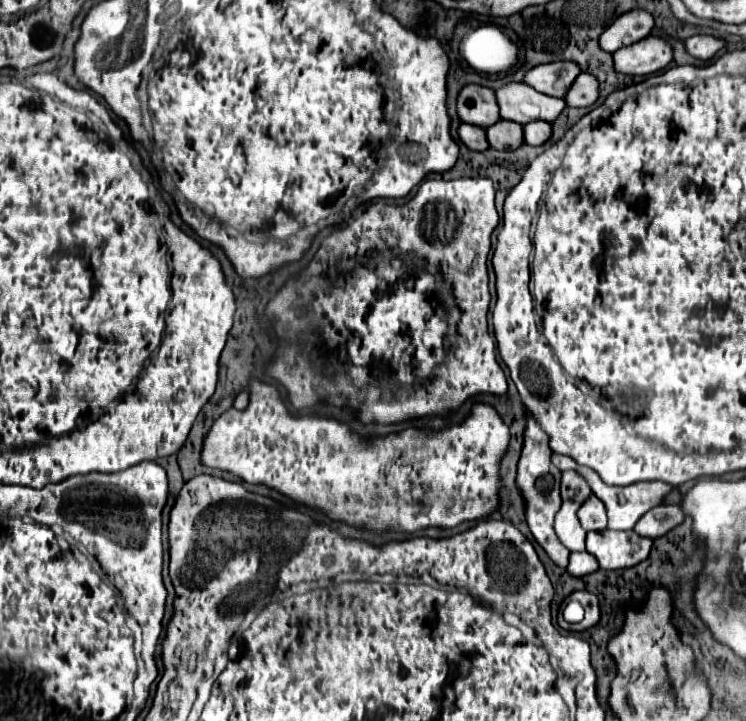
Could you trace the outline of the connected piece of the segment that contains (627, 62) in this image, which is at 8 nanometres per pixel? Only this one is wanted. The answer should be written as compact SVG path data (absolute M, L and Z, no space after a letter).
M648 36L636 44L630 44L614 52L614 66L622 74L648 76L672 62L672 46L660 36Z

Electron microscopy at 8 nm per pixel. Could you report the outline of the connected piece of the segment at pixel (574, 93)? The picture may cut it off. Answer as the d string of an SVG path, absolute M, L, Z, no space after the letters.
M582 72L578 80L572 84L570 92L566 94L566 104L576 106L576 108L586 108L592 106L598 100L598 78L594 78L588 72Z

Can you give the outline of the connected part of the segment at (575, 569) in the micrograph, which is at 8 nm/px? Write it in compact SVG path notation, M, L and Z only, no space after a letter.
M572 552L570 554L570 564L568 564L568 572L572 576L586 576L586 574L592 574L594 570L598 570L598 560L588 554L588 552Z

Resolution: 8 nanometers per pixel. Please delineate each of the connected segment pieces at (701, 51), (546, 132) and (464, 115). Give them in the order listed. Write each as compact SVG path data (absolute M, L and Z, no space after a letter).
M696 34L686 40L686 50L700 60L710 60L724 46L726 46L726 40L714 38L708 34Z
M536 120L536 122L530 122L524 126L524 140L530 146L542 146L550 136L552 136L552 124L550 122Z
M468 84L458 94L458 116L462 122L476 124L482 128L488 128L496 124L500 118L500 108L496 102L496 92L486 86Z

